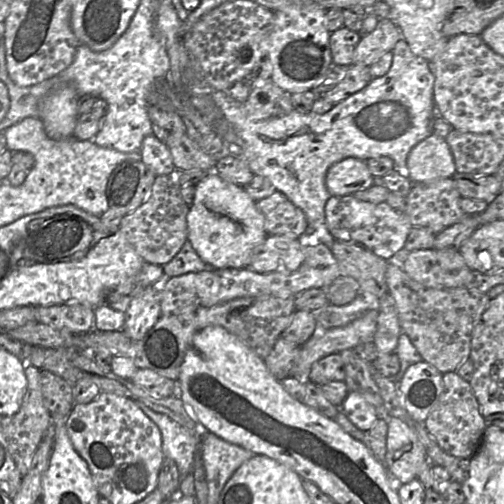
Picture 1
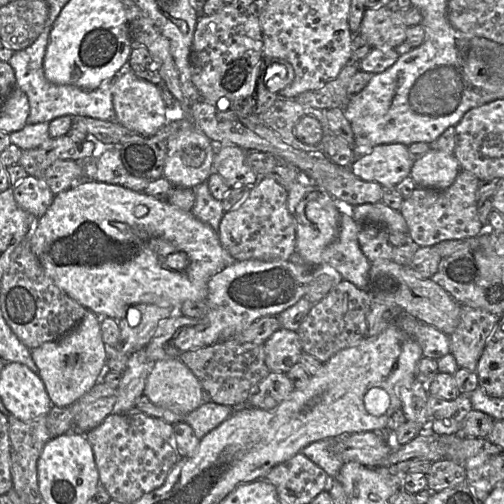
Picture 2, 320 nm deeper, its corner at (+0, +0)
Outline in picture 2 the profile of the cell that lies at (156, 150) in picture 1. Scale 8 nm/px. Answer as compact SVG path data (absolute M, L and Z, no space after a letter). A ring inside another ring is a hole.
M129 66L122 69L115 78L113 87L115 121L139 135L155 135L166 123L166 106L160 96L158 86L137 77Z

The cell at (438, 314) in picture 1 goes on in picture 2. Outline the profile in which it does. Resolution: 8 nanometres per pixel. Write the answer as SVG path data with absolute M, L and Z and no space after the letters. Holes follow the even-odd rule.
M469 306L461 307L459 323L454 332L449 335L450 354L455 357L459 368L475 372L486 341L500 317L500 315L492 314L483 309Z

